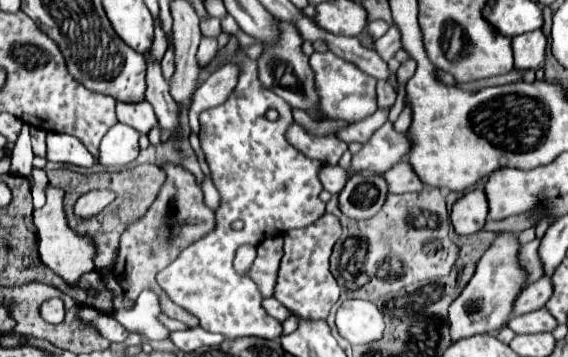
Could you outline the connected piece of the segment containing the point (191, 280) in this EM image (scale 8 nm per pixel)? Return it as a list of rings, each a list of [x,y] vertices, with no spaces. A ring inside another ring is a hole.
[[[236,53],[230,63],[240,67],[238,85],[222,105],[199,115],[200,134],[210,138],[199,139],[201,148],[212,171],[212,181],[222,197],[222,205],[216,211],[216,229],[184,249],[156,279],[174,303],[200,319],[200,327],[206,331],[220,333],[226,339],[276,339],[282,335],[280,321],[264,311],[256,283],[238,275],[232,267],[232,259],[236,249],[244,243],[260,245],[268,237],[282,235],[296,227],[308,227],[324,215],[326,205],[320,201],[322,183],[318,179],[322,163],[300,155],[300,151],[288,143],[286,129],[294,123],[292,107],[260,83],[256,61],[244,53]],[[270,107],[280,109],[276,123],[264,117]]]

